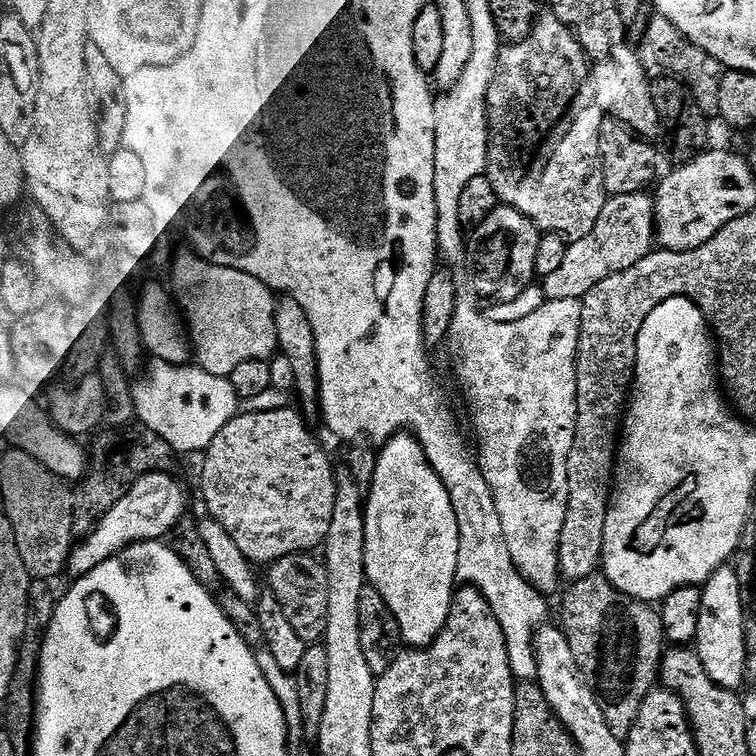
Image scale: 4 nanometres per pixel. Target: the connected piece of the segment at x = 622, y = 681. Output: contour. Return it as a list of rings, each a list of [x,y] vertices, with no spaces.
[[[603,574],[577,580],[569,588],[572,589],[565,594],[564,605],[560,608],[559,627],[563,628],[564,637],[570,642],[574,662],[578,662],[586,682],[592,687],[598,706],[606,718],[606,726],[610,726],[614,738],[627,741],[642,702],[658,684],[660,662],[666,651],[663,618],[651,603],[635,600],[619,592]]]

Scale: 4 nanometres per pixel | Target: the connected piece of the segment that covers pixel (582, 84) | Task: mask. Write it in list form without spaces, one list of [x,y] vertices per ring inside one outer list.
[[[555,18],[547,19],[541,19],[533,24],[532,31],[527,36],[509,43],[512,45],[500,52],[500,65],[496,68],[496,77],[490,80],[488,84],[488,102],[486,105],[488,109],[488,167],[486,175],[492,183],[497,201],[501,205],[518,210],[526,218],[530,218],[536,223],[541,233],[553,232],[569,241],[581,240],[589,236],[594,230],[594,226],[604,209],[604,203],[610,199],[604,185],[604,171],[600,157],[600,135],[606,117],[604,111],[598,106],[595,96],[588,93],[590,88],[589,64],[577,44],[575,36]]]

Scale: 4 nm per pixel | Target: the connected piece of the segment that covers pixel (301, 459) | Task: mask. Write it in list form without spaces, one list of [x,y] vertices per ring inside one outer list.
[[[291,406],[254,414],[240,412],[218,430],[218,438],[210,442],[202,456],[204,469],[200,472],[200,492],[208,507],[207,515],[217,520],[222,530],[234,538],[238,550],[256,566],[270,566],[295,552],[311,553],[319,549],[326,534],[330,534],[337,469],[332,468],[327,450],[312,437],[309,421],[297,409],[296,412]]]

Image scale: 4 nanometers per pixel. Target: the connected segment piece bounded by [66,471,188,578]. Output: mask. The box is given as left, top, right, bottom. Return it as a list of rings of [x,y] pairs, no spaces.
[[[171,471],[147,472],[142,478],[138,478],[132,489],[69,551],[67,575],[72,575],[72,578],[84,576],[102,562],[117,559],[131,544],[140,544],[143,540],[163,541],[164,535],[171,528],[173,531],[185,519],[187,512],[184,511],[188,508],[188,496],[172,475]]]

